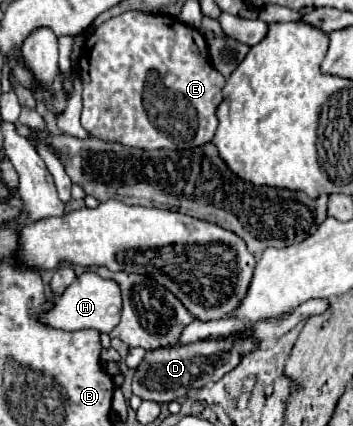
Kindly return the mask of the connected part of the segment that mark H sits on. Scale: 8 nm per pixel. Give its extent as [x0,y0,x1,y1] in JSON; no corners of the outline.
[41,273,121,331]

